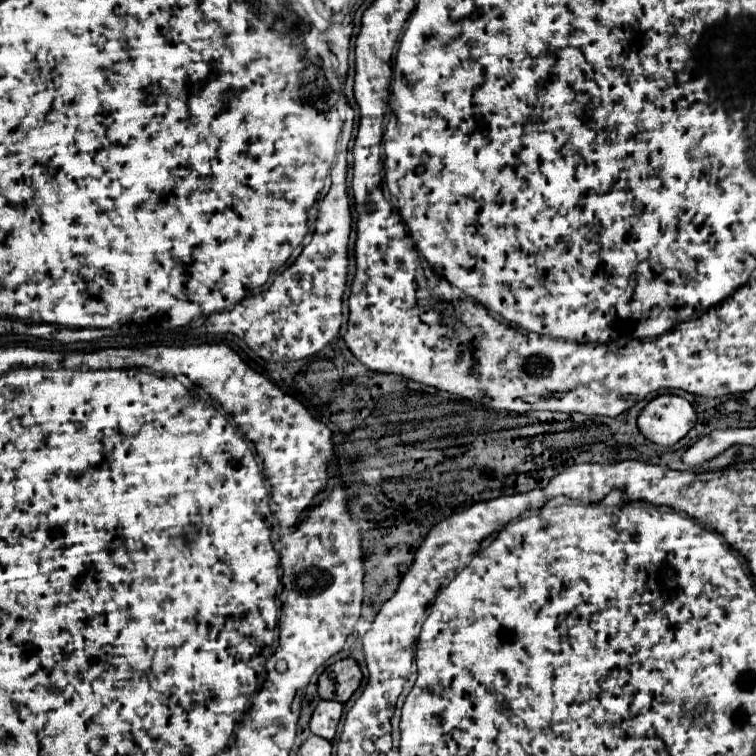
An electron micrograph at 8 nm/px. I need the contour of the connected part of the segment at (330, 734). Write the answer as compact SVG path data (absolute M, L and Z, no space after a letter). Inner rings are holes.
M320 701L310 719L310 731L328 741L336 735L336 725L342 717L342 703L338 701Z

